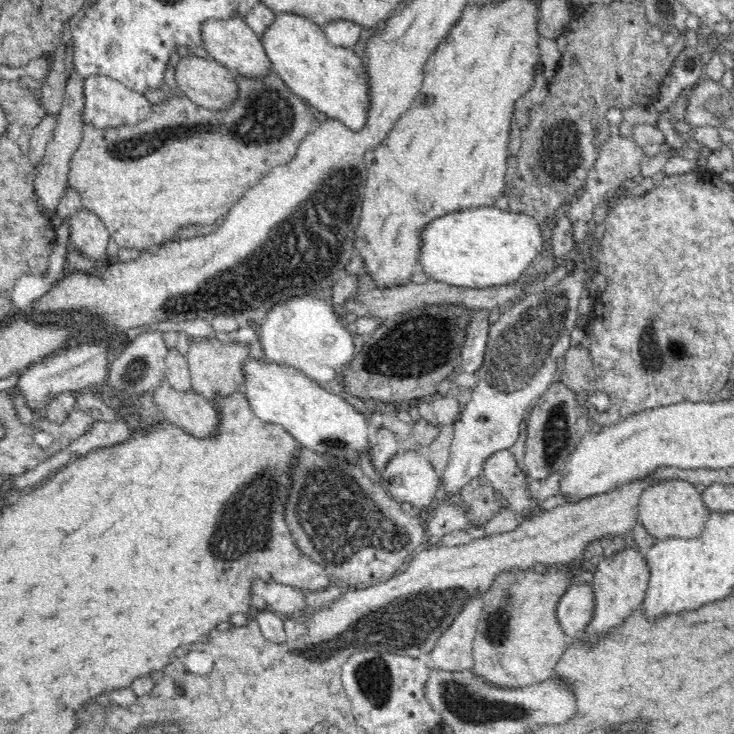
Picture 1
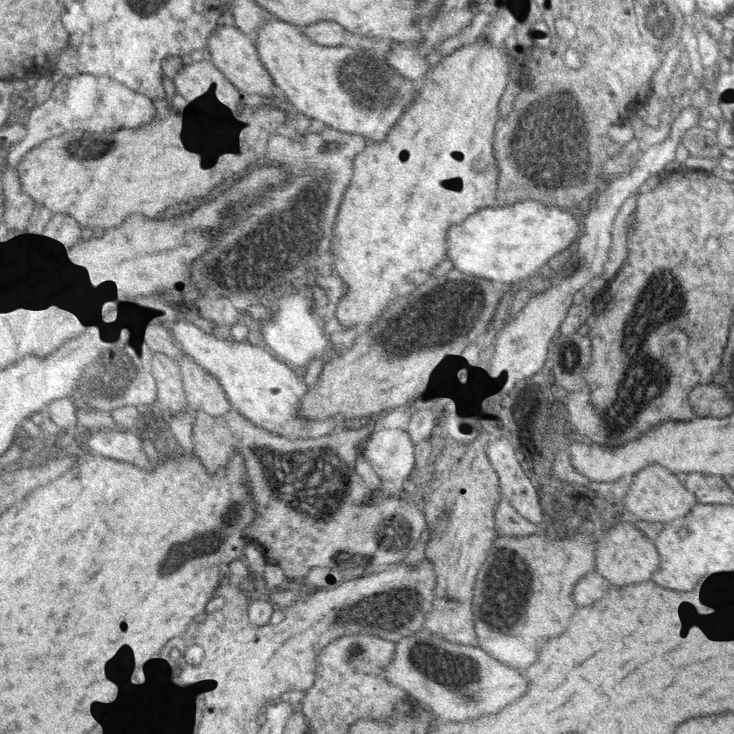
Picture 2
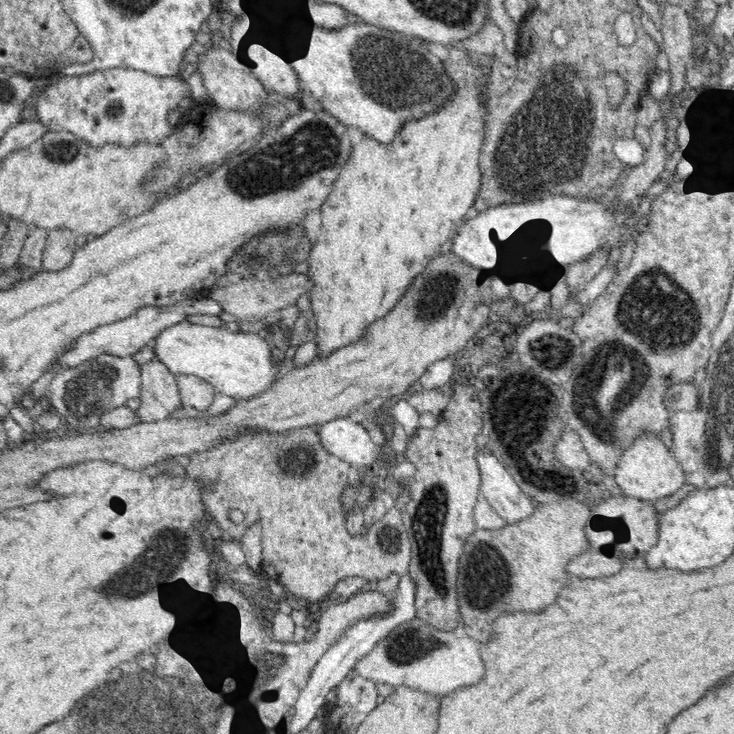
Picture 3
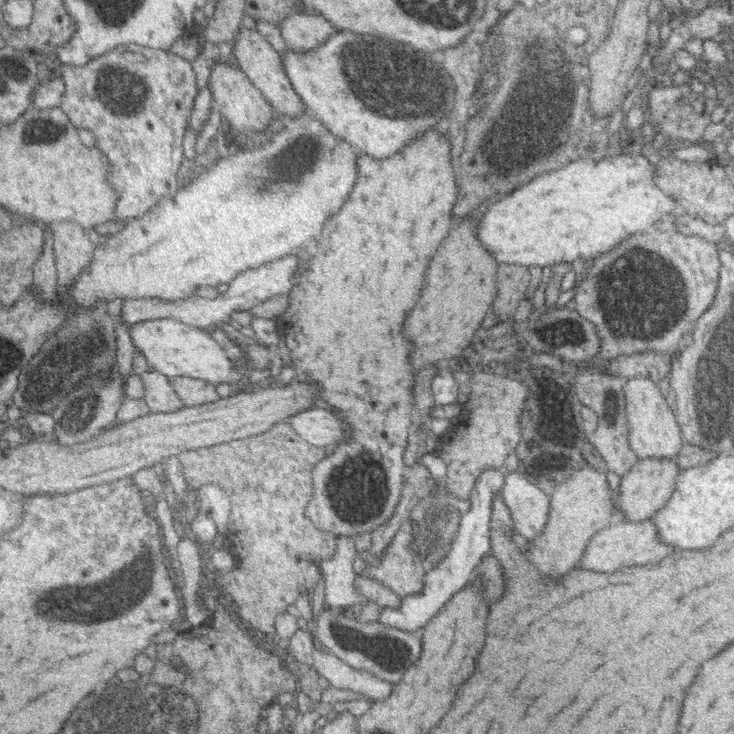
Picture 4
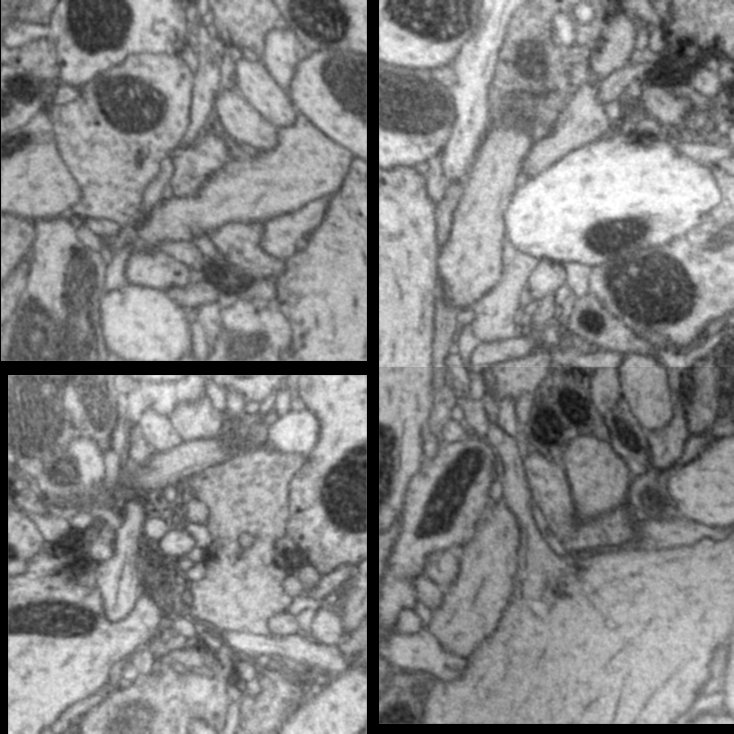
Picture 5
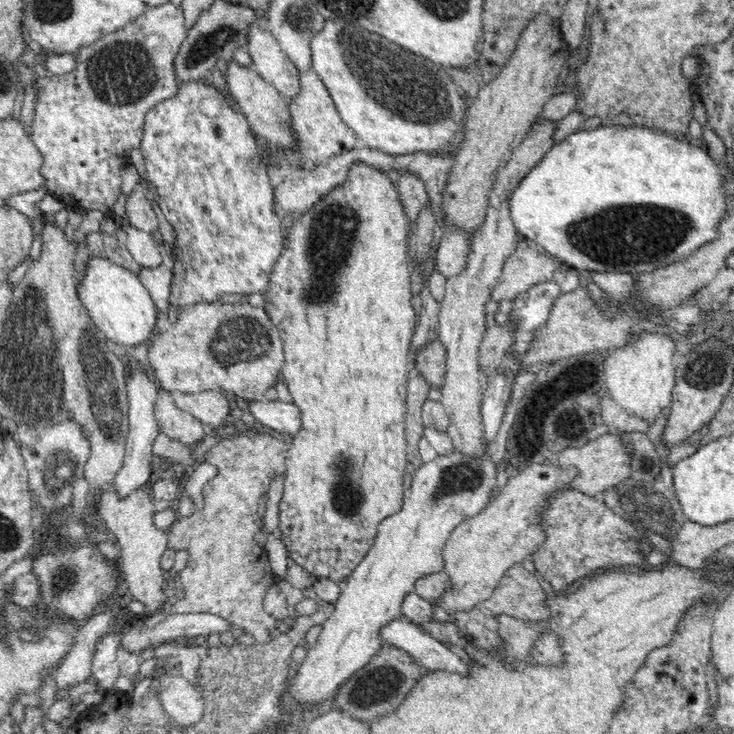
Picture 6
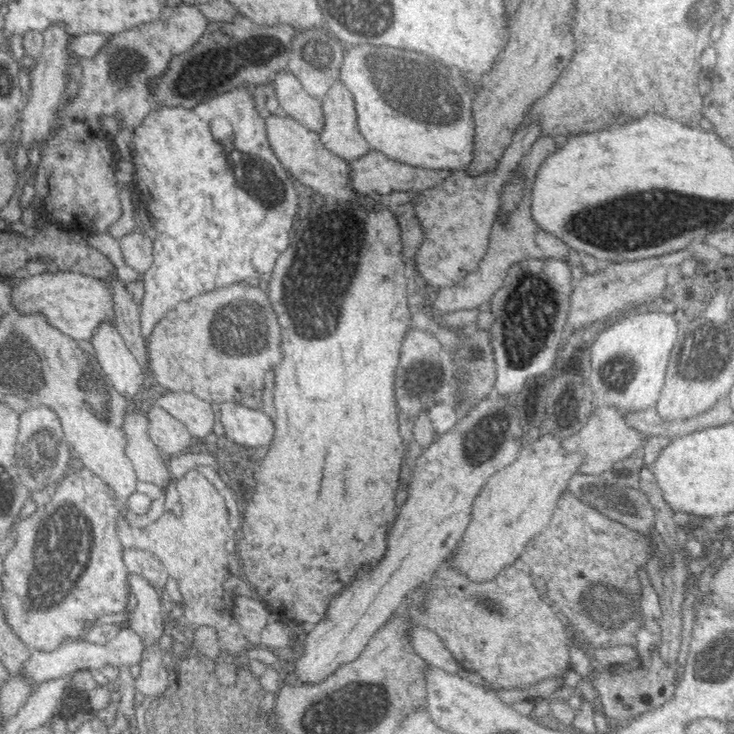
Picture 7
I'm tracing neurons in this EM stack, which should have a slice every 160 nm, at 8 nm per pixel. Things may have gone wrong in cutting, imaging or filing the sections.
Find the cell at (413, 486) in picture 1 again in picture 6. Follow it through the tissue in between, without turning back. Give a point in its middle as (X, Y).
(283, 416)

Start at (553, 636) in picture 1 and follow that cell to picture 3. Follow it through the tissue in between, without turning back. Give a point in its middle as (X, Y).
(518, 570)

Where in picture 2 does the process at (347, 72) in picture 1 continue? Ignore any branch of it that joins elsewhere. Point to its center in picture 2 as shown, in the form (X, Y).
(359, 106)

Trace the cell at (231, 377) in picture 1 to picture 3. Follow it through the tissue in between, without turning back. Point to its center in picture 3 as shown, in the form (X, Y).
(196, 393)

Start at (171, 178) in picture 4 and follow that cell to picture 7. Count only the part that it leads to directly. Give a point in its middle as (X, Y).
(76, 180)

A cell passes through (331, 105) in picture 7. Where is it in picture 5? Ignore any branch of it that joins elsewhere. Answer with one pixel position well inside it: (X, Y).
(308, 167)

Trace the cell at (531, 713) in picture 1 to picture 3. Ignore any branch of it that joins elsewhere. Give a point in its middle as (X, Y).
(439, 662)

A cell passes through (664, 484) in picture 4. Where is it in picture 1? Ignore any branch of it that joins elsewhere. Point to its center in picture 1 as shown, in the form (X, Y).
(620, 584)

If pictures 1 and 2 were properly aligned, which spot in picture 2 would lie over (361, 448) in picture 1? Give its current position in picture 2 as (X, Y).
(364, 444)

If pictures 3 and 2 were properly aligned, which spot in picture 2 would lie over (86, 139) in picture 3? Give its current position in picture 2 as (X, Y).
(78, 136)

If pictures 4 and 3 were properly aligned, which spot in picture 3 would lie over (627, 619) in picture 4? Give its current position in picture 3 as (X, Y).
(628, 617)

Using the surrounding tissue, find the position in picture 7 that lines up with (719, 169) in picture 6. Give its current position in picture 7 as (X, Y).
(730, 164)

